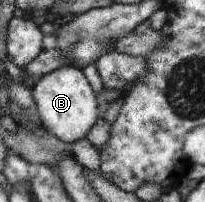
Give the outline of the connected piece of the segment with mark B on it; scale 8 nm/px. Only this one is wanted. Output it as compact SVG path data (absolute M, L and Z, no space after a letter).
M74 65L56 68L37 81L32 91L45 130L69 145L86 139L88 131L98 119L98 99L81 68Z

